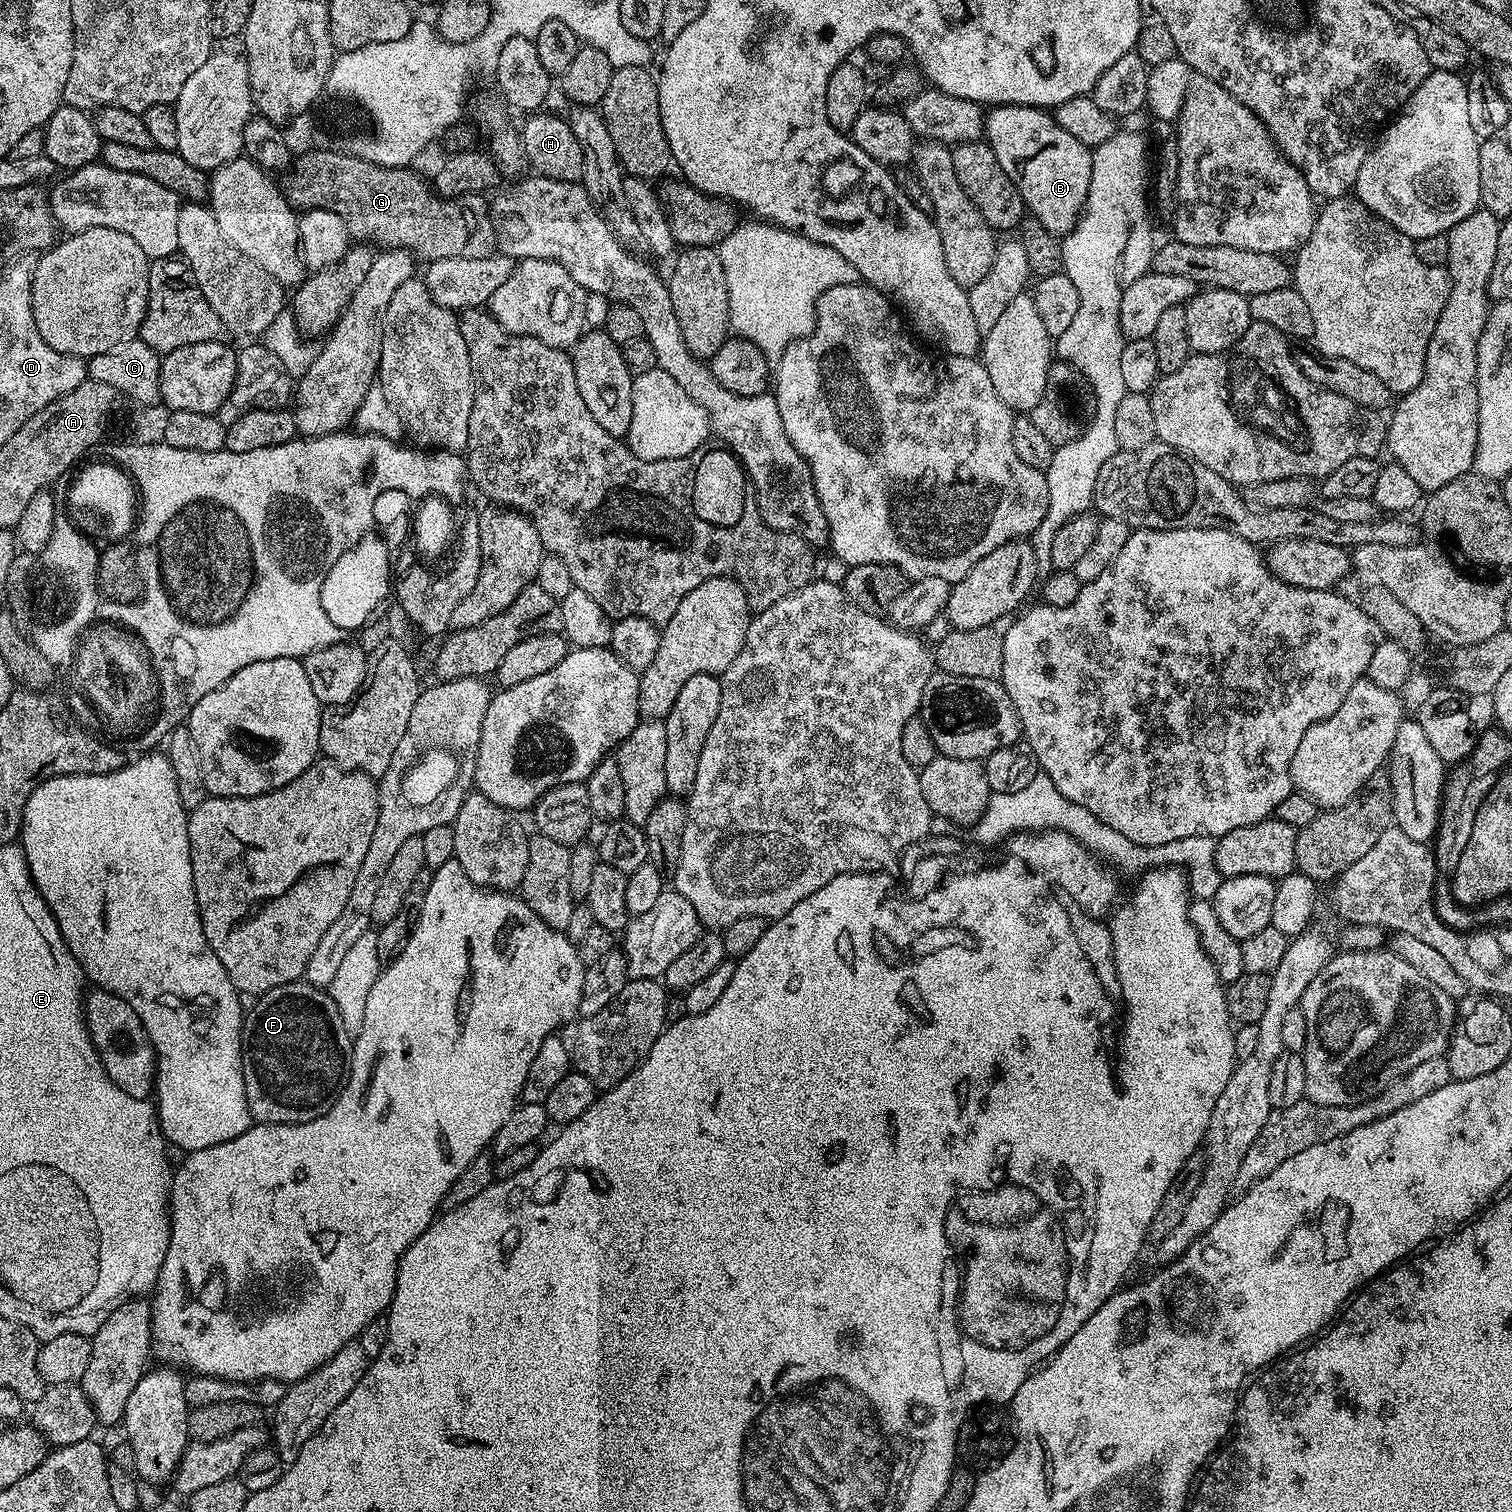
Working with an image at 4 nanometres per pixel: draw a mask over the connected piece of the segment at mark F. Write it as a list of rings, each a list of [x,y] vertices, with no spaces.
[[[299,979],[286,986],[274,986],[274,990],[255,997],[253,1004],[256,1005],[252,1009],[247,1009],[244,1029],[240,1032],[246,1102],[253,1121],[287,1126],[310,1122],[326,1114],[326,1110],[330,1110],[342,1094],[348,1083],[348,1071],[352,1068],[354,1037],[342,1023],[338,1006],[334,1006],[334,998],[330,998],[327,990]]]

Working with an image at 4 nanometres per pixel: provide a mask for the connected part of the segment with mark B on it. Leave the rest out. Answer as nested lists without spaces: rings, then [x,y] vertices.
[[[1001,104],[987,113],[984,121],[986,143],[994,150],[994,158],[1002,165],[1002,170],[1010,174],[1018,186],[1018,194],[1024,199],[1025,209],[1031,219],[1038,221],[1056,237],[1063,238],[1080,221],[1084,203],[1090,190],[1092,177],[1092,153],[1078,138],[1073,138],[1062,126],[1058,126],[1055,115],[1043,108],[1027,108],[1024,104]]]

